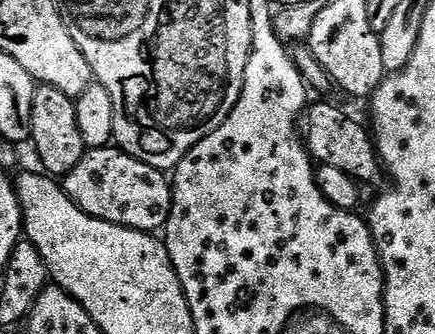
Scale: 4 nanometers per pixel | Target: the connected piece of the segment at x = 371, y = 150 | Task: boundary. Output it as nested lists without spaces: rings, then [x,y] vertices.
[[[311,101],[300,119],[302,141],[305,142],[311,159],[318,166],[340,168],[340,172],[344,172],[359,184],[378,182],[382,174],[384,178],[375,139],[371,131],[365,125],[363,126],[352,115],[345,114],[340,107],[333,106],[330,102]]]

